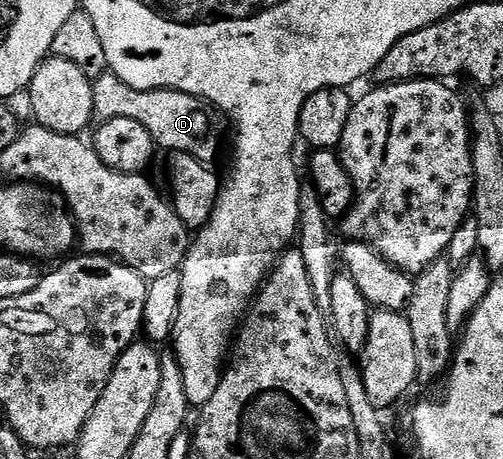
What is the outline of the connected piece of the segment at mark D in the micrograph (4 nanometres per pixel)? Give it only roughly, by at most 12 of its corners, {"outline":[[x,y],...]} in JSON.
{"outline":[[108,70],[93,81],[101,122],[131,118],[158,149],[216,165],[225,113]]}

